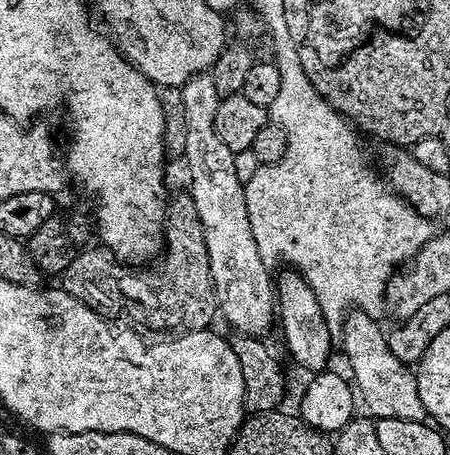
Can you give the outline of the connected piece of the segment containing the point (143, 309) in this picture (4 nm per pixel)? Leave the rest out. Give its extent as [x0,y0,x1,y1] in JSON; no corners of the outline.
[60,195,219,332]

